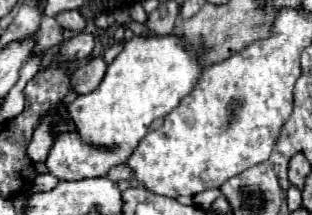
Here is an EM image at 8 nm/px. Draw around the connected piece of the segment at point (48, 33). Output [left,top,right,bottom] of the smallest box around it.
[32,16,62,54]

